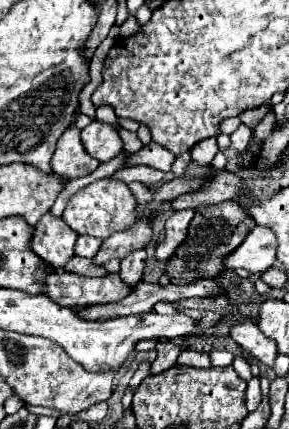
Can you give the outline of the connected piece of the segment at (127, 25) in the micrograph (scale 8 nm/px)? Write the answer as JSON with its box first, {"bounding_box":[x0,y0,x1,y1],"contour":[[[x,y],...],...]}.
{"bounding_box":[120,16,139,38],"contour":[[[128,16],[127,20],[120,26],[120,38],[129,38],[137,33],[139,25],[135,16]]]}

